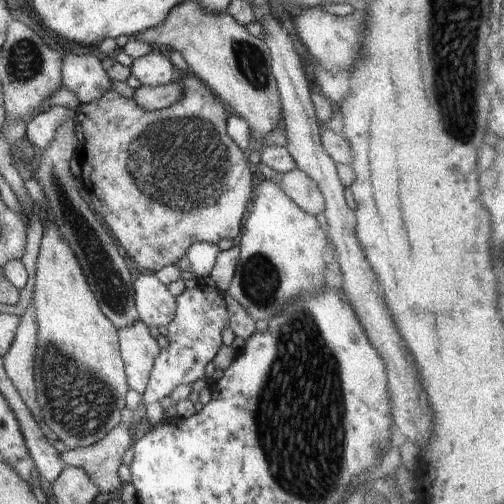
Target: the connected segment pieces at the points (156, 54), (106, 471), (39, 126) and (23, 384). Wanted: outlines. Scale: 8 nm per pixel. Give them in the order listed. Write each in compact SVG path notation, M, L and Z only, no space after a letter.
M158 47L149 54L134 59L129 68L132 76L140 84L149 87L159 87L175 81L179 72L168 55L169 51Z
M123 423L120 425L114 426L114 428L98 442L95 442L89 447L80 447L77 449L68 449L66 451L60 451L61 459L65 462L68 467L78 467L88 473L90 480L97 486L100 497L103 497L103 501L106 498L108 502L111 502L113 499L121 499L121 493L123 488L123 481L118 476L118 470L122 466L124 454L126 450L134 443L135 436L133 430L128 430L124 428Z
M55 105L42 114L35 116L26 125L25 137L40 150L45 150L52 145L57 129L66 120L73 120L76 108L67 105Z
M31 302L27 312L20 317L20 324L13 343L7 354L3 356L3 365L8 378L38 423L44 420L44 416L37 401L34 378L37 345L36 311L34 307L33 302Z

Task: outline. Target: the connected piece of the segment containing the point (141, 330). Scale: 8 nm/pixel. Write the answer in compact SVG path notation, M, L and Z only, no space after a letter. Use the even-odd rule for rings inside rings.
M142 321L117 333L127 383L130 389L142 396L147 389L154 359L161 348L150 335L149 326Z

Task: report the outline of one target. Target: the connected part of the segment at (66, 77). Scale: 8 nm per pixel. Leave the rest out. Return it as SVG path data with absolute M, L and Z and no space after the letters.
M69 54L61 60L64 88L72 91L80 105L91 103L106 93L111 85L101 59L94 55Z

